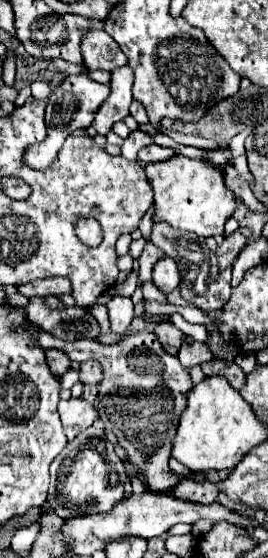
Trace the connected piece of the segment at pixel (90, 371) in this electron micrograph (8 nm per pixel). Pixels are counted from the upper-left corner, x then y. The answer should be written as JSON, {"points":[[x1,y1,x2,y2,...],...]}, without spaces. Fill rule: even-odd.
{"points":[[87,360,79,368,81,372,81,382,83,384,99,384,103,378,103,366,99,366,97,360]]}

